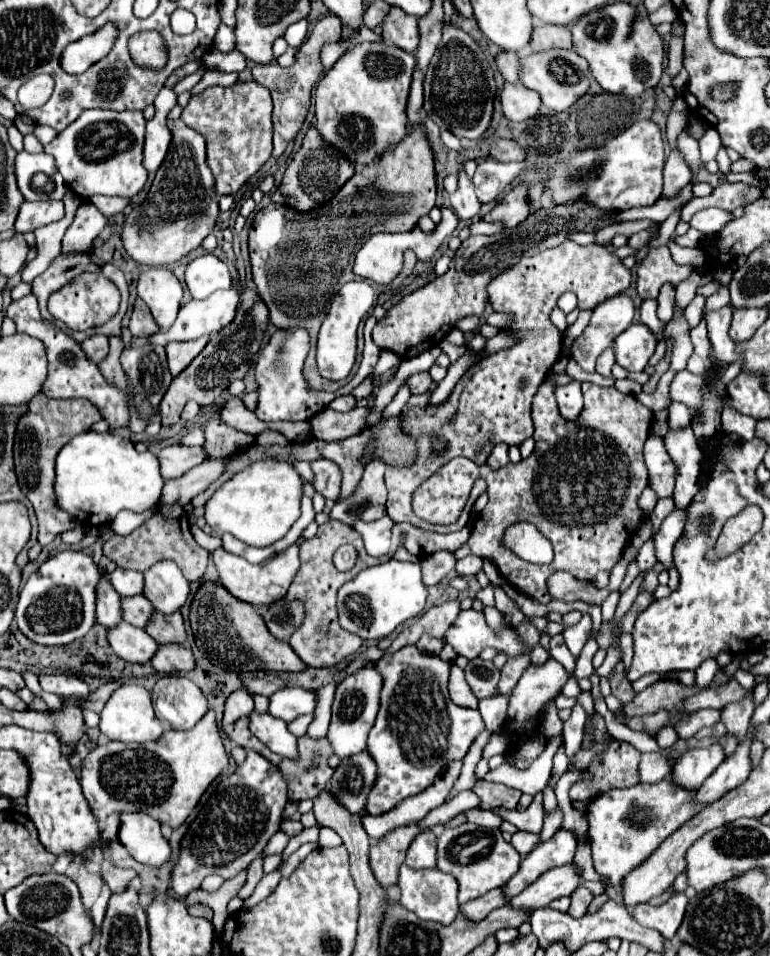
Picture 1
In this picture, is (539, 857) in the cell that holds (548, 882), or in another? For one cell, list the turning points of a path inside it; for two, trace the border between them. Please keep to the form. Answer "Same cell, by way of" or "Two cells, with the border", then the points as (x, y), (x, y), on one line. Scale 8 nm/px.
Two cells, with the border (510, 902), (513, 897), (520, 895), (531, 883), (534, 883), (549, 869), (562, 867), (574, 861)

